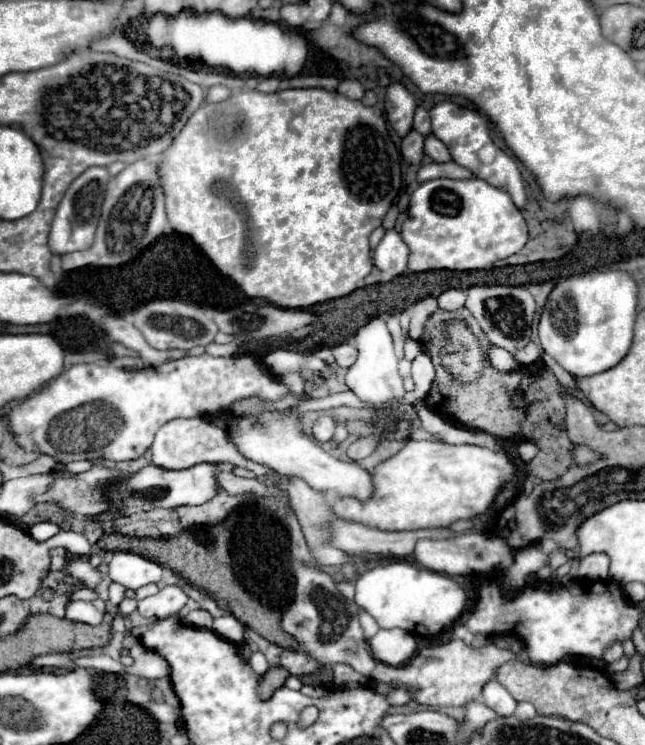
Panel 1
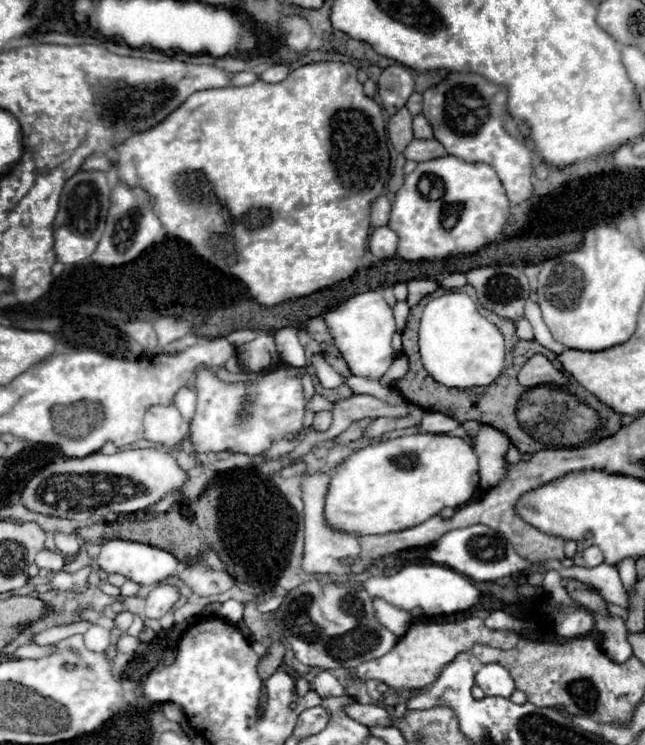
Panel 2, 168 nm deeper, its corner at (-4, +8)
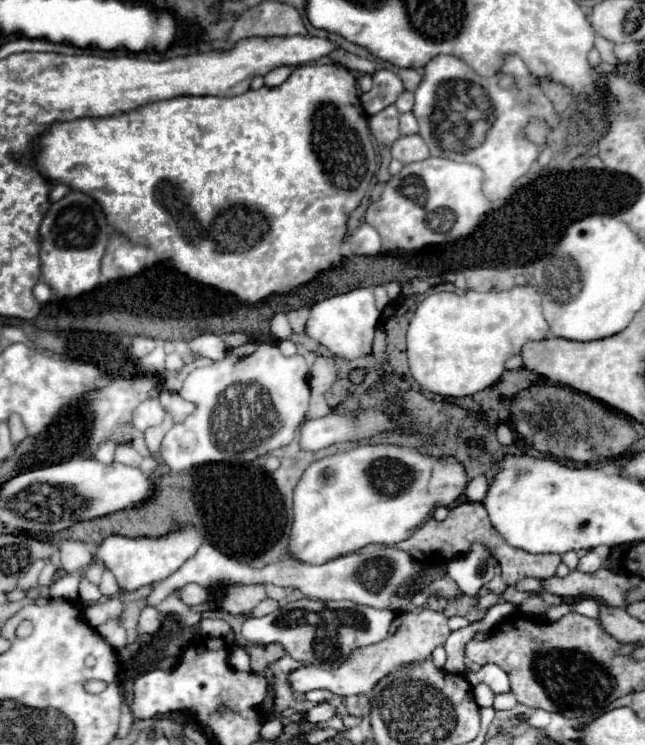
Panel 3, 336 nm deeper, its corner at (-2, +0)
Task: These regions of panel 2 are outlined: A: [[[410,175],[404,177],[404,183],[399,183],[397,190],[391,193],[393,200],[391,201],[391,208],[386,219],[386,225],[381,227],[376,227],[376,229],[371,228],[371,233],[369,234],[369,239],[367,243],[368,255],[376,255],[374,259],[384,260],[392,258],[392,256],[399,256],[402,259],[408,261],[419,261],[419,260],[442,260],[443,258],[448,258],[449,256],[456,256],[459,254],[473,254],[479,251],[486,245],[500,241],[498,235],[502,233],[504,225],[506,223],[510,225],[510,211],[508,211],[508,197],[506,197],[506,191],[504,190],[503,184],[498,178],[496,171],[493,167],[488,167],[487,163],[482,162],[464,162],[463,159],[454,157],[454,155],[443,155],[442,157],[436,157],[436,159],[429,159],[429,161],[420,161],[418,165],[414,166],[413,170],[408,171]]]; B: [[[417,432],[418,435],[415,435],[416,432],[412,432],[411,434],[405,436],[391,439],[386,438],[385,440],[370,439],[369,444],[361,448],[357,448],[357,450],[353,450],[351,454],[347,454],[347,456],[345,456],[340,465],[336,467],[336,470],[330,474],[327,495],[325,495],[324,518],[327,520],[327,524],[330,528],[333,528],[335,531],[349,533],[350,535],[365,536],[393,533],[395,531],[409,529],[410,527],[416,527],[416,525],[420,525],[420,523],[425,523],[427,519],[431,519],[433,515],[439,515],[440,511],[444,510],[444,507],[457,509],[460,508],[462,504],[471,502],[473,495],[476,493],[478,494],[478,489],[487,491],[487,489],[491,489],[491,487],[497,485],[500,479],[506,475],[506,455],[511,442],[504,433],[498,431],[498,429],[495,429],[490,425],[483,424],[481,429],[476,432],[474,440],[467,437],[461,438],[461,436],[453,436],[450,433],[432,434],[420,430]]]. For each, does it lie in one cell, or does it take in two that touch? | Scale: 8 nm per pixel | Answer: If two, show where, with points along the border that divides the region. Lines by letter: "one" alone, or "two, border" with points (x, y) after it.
A: two, border (385, 225), (397, 237), (396, 255)
B: two, border (472, 440), (472, 448), (477, 459), (478, 488)

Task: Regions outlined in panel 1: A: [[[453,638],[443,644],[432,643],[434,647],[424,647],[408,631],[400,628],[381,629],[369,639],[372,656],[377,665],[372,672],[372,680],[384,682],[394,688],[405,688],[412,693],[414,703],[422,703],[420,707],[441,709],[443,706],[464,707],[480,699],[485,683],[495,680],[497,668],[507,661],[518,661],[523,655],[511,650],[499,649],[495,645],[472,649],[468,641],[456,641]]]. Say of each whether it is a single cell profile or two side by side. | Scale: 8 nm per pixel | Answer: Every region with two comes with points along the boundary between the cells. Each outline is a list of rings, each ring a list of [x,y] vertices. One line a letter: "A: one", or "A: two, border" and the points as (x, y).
A: two, border (420, 644), (407, 663), (393, 666), (381, 661), (377, 662)

